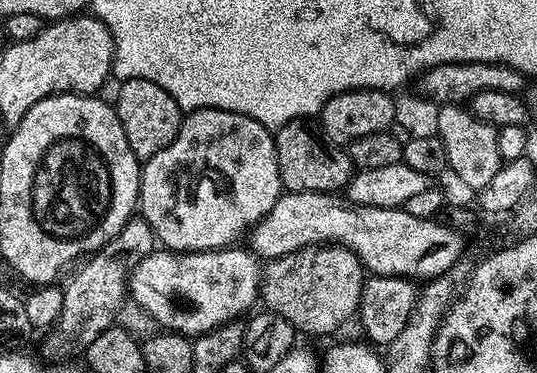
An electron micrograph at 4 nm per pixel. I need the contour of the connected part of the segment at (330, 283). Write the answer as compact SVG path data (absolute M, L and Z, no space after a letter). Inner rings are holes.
M324 243L268 260L261 273L261 301L267 304L264 306L270 312L281 315L300 334L335 333L350 317L352 320L358 314L364 280L363 264L353 250L343 245Z

